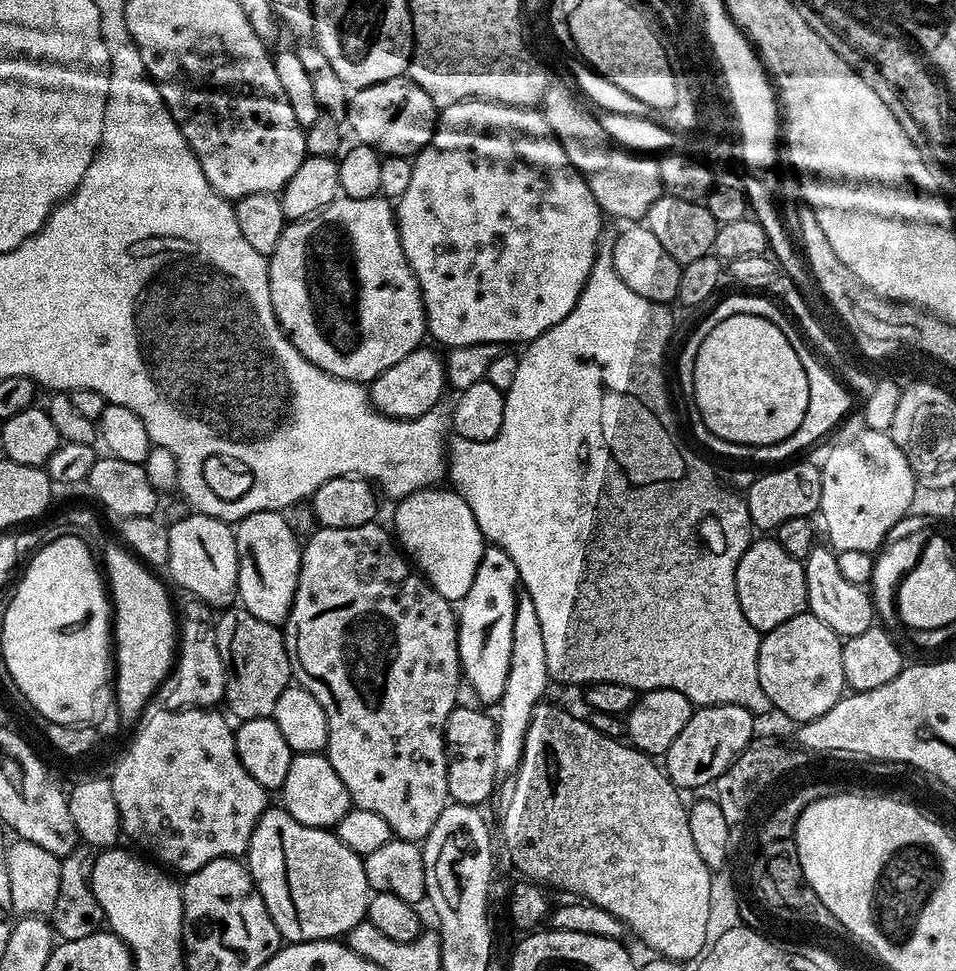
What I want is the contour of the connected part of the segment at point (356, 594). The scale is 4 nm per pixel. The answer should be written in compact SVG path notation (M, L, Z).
M373 522L349 528L317 527L311 533L313 536L308 541L306 539L303 541L300 549L298 586L294 590L292 609L282 625L282 631L295 683L310 694L314 694L314 698L318 698L318 706L326 710L328 723L326 755L330 766L338 770L338 778L342 778L353 805L379 814L386 821L386 826L390 826L395 839L422 842L430 834L430 830L434 830L434 822L438 822L438 814L442 814L442 810L450 802L446 782L448 759L444 749L444 727L446 718L450 718L450 714L458 707L459 700L456 699L460 696L460 684L462 688L460 651L456 633L458 612L453 601L442 598L442 594L438 594L438 590L428 585L427 579L413 567L407 555L398 547L393 533L387 527L379 528L378 524Z

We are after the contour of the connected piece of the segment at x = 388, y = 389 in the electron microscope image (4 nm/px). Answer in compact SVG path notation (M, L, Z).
M427 346L416 348L409 356L402 358L402 362L390 366L390 370L371 381L367 389L372 407L377 408L384 416L395 420L413 420L425 416L437 407L436 403L443 398L444 392L446 393L441 353L431 352Z

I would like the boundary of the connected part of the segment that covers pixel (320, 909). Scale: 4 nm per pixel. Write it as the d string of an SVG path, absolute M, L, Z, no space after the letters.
M269 806L264 809L263 814L258 818L258 822L254 826L254 834L250 834L246 863L248 865L248 872L252 875L252 880L256 883L256 888L260 892L262 902L266 902L266 910L270 914L274 926L279 930L281 937L285 941L294 944L305 944L311 940L335 940L337 938L344 938L347 937L350 930L354 930L354 926L358 926L368 915L368 900L371 898L373 890L368 885L362 857L354 850L350 850L350 846L342 843L336 836L335 831L326 828L302 826L291 814L285 812L283 807L276 806L275 808L275 806Z

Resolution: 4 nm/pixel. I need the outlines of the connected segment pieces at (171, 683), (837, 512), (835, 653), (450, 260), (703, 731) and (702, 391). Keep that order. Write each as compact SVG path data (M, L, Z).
M184 594L181 597L178 600L178 612L182 617L178 628L178 655L172 671L160 686L158 700L166 708L211 709L224 700L226 690L226 670L216 641L214 612L195 596Z
M860 430L853 440L848 440L845 444L830 449L828 457L825 458L820 468L820 506L818 509L818 516L824 519L822 532L823 535L824 532L828 535L827 543L836 552L862 550L875 553L889 539L888 531L900 519L908 516L910 500L917 485L918 477L912 471L910 462L906 462L906 454L898 450L898 446L888 432Z
M807 610L763 633L758 654L758 678L769 705L795 722L826 714L826 710L830 710L830 706L846 692L842 674L843 649L841 637Z
M463 100L439 109L436 133L412 160L410 187L406 194L400 196L395 210L402 250L406 254L406 262L410 262L410 270L414 270L414 278L420 287L420 297L424 300L427 335L444 344L445 349L475 344L524 346L528 341L550 330L550 326L558 326L558 322L562 322L562 318L570 314L574 302L578 302L582 294L584 283L594 264L596 246L600 243L600 227L606 223L594 194L590 194L590 186L584 181L583 174L572 165L570 158L566 158L566 150L562 150L550 126L546 126L543 111L499 104L493 100Z
M706 704L697 707L692 713L682 734L670 742L667 752L662 757L662 767L672 780L672 785L681 790L687 788L704 788L712 786L734 761L746 751L752 743L756 732L757 717L744 704Z
M738 314L718 322L698 346L690 369L692 396L705 428L741 446L777 444L802 422L810 398L806 371L779 323Z

